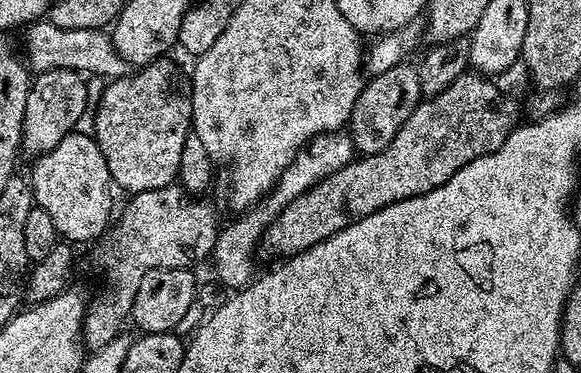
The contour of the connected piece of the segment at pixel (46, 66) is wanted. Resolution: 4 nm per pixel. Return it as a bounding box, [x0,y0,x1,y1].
[23,18,129,78]

